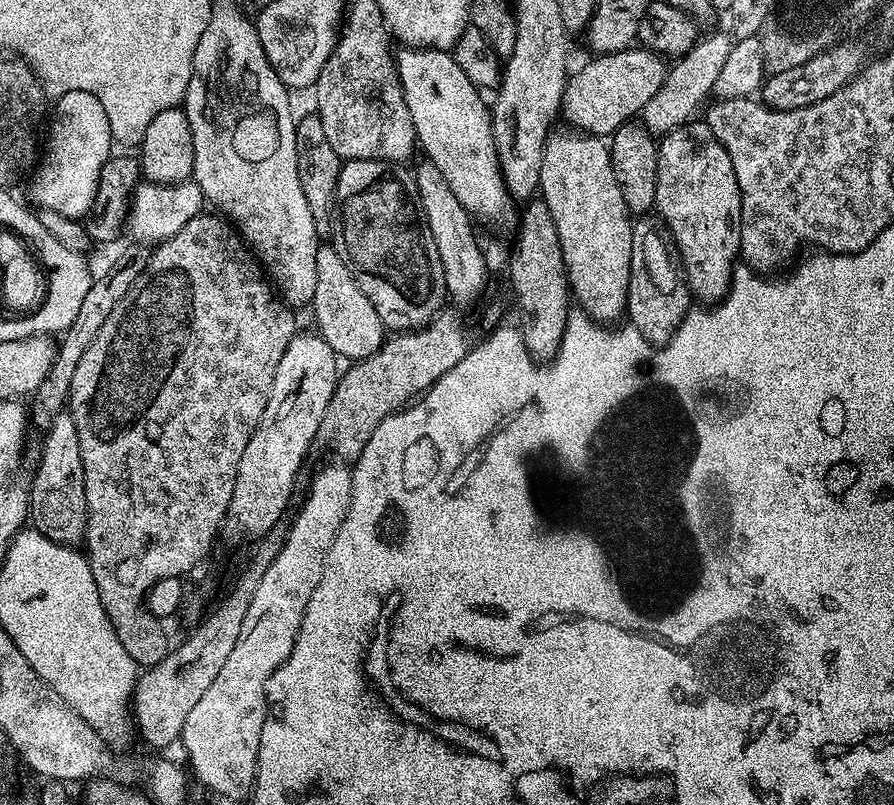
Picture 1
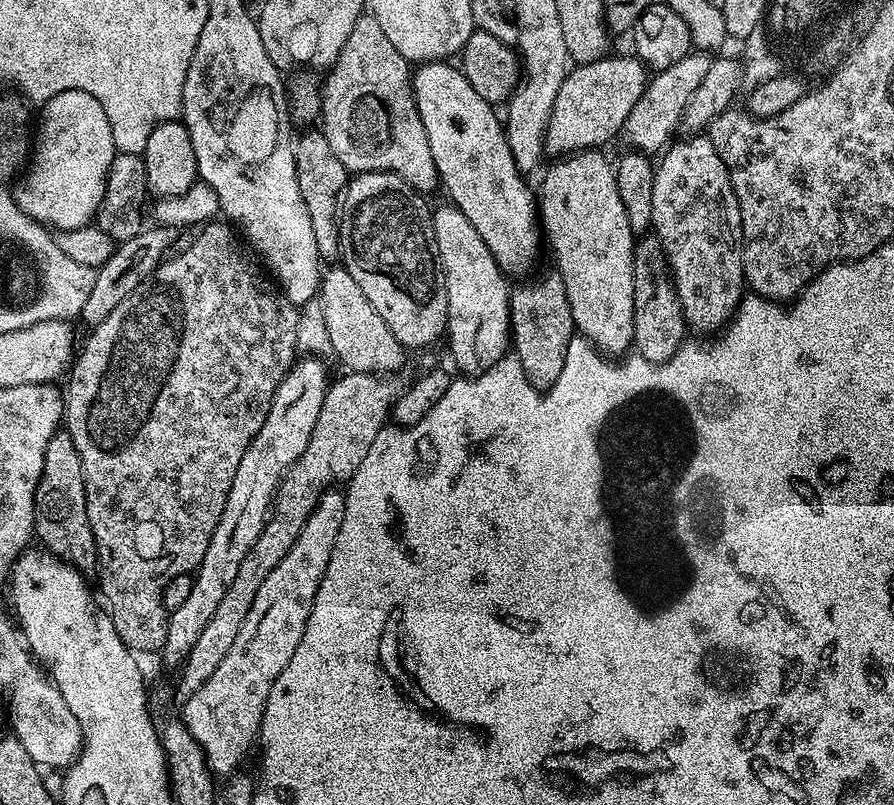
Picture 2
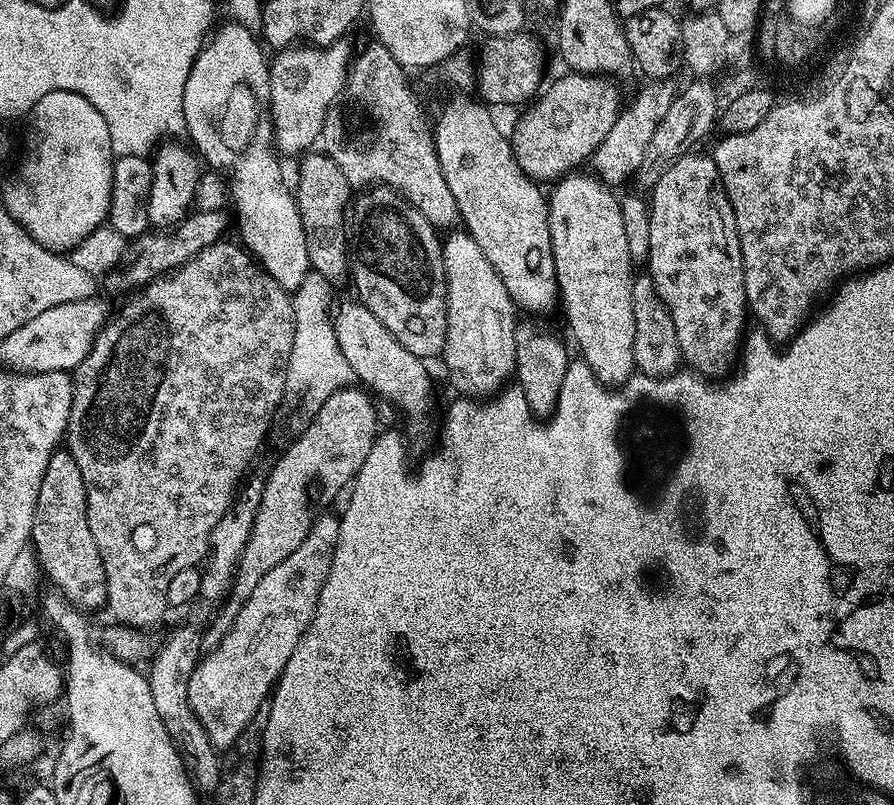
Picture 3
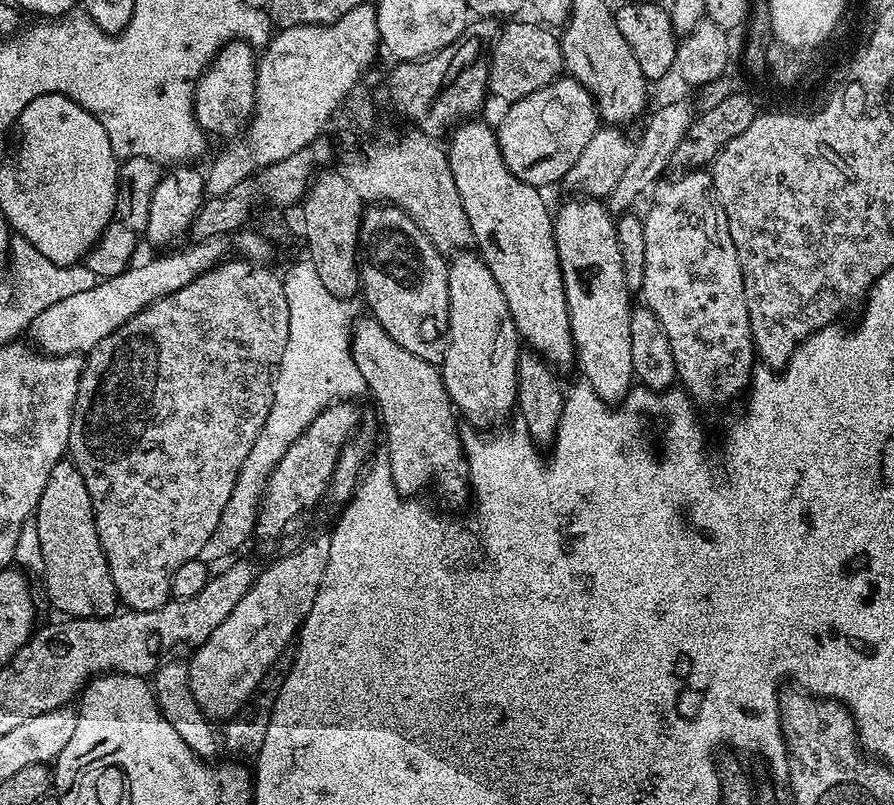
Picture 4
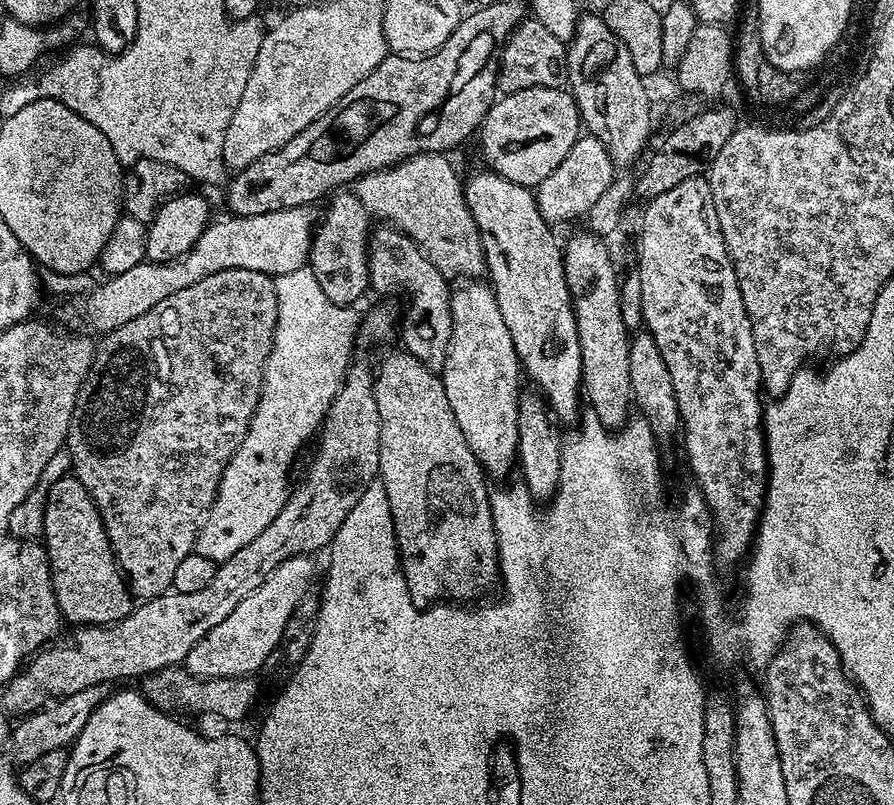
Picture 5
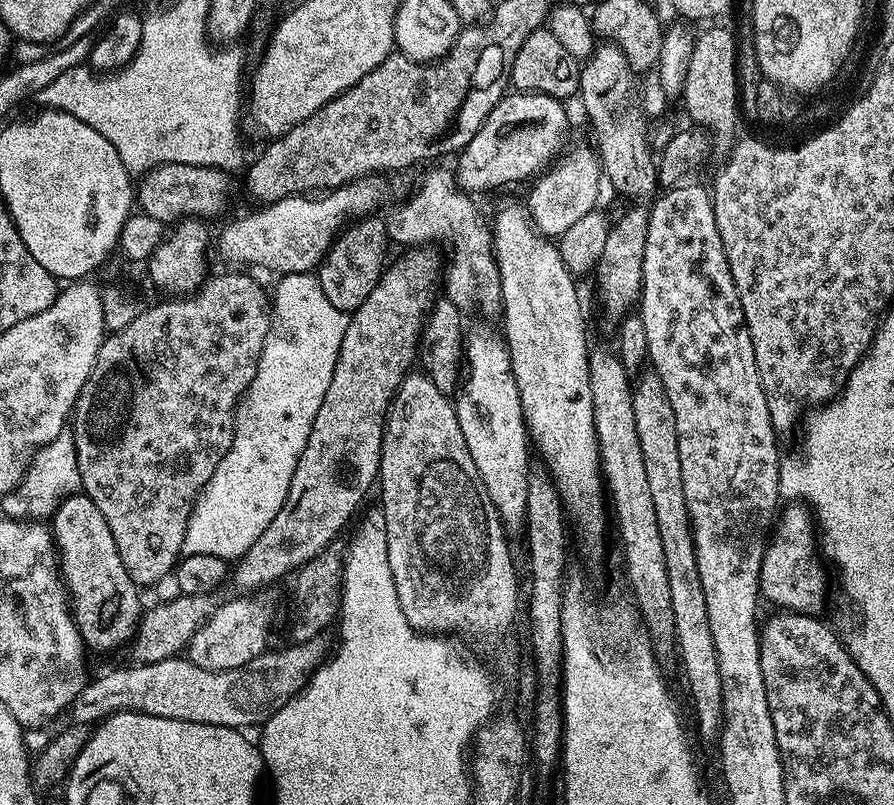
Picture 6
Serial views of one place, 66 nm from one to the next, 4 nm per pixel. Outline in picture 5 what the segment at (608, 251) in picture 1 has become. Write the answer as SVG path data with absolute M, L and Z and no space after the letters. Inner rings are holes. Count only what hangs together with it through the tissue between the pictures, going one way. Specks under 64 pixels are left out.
M583 230L563 245L564 273L572 295L572 309L578 326L578 342L582 350L582 396L590 403L598 422L609 430L623 428L634 408L630 390L630 330L622 322L620 281L616 264L601 237Z

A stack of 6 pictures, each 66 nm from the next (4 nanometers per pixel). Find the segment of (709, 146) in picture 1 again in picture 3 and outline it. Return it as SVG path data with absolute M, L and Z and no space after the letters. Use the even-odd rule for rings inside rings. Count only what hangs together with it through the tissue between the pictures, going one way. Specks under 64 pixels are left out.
M685 154L676 159L658 178L658 182L650 190L650 248L646 261L647 275L652 277L654 286L666 306L670 310L670 318L674 318L674 334L678 334L678 346L680 347L680 359L691 371L699 372L705 378L724 378L733 371L738 357L742 352L742 345L746 335L744 319L749 319L750 309L746 298L746 286L744 285L744 267L742 266L742 250L738 230L734 222L734 210L728 201L726 190L720 187L720 175L718 166L713 162L711 155L692 156L696 154Z

